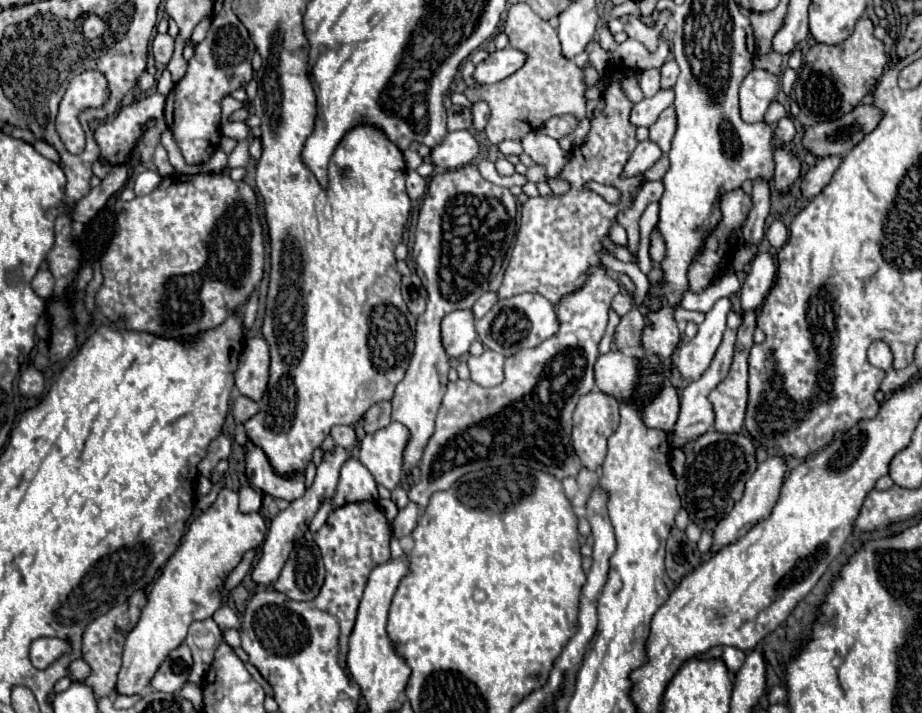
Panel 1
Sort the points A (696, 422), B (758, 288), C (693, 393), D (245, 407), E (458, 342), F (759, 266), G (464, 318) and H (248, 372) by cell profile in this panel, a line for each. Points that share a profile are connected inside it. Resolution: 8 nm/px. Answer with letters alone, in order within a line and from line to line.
A C
B F
D
E G
H

